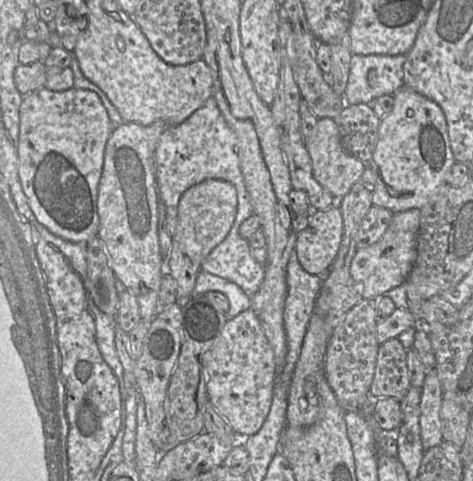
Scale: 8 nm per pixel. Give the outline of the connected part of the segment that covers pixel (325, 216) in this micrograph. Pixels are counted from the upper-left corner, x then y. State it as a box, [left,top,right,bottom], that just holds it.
[294,205,343,275]

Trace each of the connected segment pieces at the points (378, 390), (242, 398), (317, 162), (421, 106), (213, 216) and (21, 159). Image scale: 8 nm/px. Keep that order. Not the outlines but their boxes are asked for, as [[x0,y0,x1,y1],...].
[[370,338,411,402],[202,309,277,437],[306,118,366,201],[370,86,455,213],[165,179,237,300],[18,87,112,243]]

